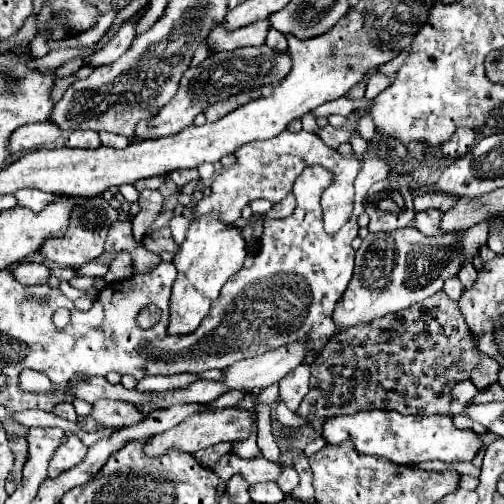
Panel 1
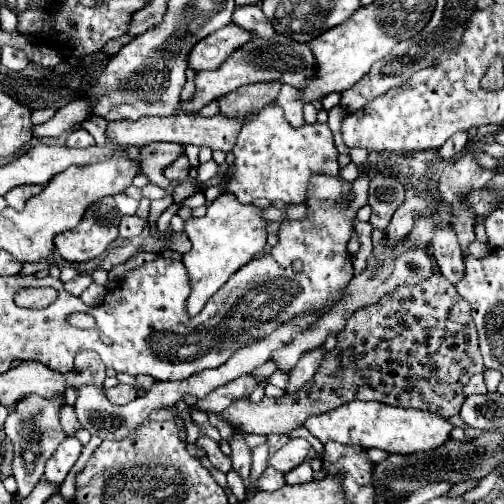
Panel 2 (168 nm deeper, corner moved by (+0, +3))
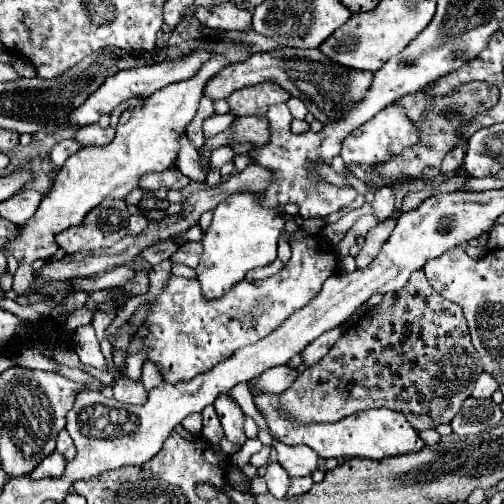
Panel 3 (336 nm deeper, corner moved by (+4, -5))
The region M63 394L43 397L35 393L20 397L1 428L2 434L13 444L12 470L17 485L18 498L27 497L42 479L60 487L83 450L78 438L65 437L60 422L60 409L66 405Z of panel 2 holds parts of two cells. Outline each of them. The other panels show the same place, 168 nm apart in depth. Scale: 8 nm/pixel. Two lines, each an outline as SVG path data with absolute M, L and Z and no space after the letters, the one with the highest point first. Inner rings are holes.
M35 393L20 397L13 406L1 428L2 434L13 444L12 470L17 485L18 498L27 497L36 484L43 479L44 467L58 445L65 439L60 422L60 409L66 405L63 394L43 397Z
M71 436L65 437L63 442L58 445L58 448L53 452L51 458L47 460L44 467L43 479L48 480L48 483L55 484L60 487L66 479L66 475L72 469L75 462L82 452L83 446L78 438Z

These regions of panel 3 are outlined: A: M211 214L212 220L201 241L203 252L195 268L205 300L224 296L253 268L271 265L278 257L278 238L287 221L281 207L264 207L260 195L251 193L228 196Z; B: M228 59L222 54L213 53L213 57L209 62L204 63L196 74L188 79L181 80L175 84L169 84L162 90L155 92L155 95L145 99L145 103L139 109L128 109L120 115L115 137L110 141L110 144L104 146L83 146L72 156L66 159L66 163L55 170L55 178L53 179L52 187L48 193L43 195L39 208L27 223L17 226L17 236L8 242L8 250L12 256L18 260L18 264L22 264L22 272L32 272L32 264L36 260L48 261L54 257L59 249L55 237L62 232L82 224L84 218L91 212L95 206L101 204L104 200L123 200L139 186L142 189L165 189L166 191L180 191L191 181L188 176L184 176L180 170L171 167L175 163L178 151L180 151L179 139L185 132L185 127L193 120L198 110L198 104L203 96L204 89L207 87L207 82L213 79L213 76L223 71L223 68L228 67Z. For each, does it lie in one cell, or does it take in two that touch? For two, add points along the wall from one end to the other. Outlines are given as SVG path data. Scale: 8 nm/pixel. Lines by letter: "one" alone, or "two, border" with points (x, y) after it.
A: one
B: two, border (170, 167), (157, 172), (148, 172), (138, 181), (139, 185)

